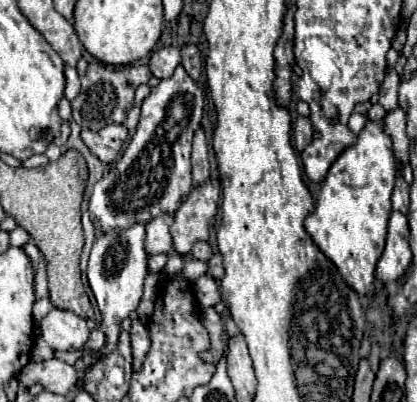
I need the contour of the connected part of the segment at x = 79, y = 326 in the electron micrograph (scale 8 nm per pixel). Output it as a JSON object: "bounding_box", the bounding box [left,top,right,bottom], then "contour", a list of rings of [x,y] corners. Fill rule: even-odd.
{"bounding_box":[31,309,89,363],"contour":[[[51,309],[45,319],[41,319],[41,339],[35,341],[31,359],[35,363],[47,361],[53,357],[53,351],[79,351],[89,339],[89,327],[83,317],[73,315],[71,311]]]}

